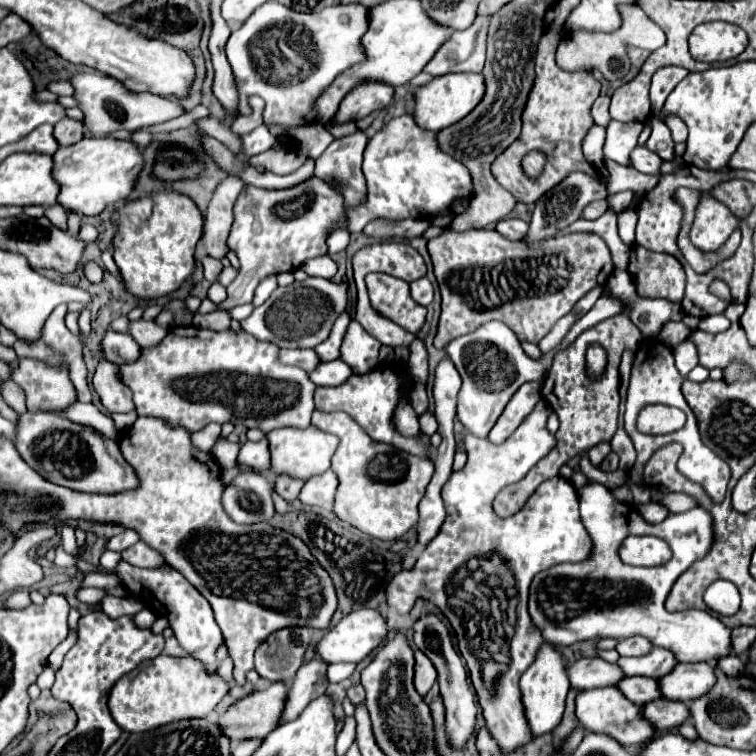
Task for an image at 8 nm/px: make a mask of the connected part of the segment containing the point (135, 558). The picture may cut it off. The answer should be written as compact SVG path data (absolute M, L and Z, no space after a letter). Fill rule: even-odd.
M139 540L137 544L133 544L131 548L121 552L123 560L129 562L131 566L139 566L139 568L157 568L159 564L165 564L163 556L159 556L159 552L155 552L151 546L147 546L143 540Z

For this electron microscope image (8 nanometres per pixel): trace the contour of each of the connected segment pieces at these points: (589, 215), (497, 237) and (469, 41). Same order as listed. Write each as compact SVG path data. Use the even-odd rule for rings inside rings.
M599 200L599 202L595 202L595 204L589 204L589 208L587 208L587 212L583 212L583 218L585 220L596 220L600 216L602 216L608 209L608 203L605 200Z
M445 228L439 236L427 242L427 250L433 262L433 272L439 282L441 298L443 298L443 312L439 318L439 328L435 336L435 348L445 348L451 340L477 330L481 324L489 320L505 322L521 342L537 344L553 326L555 322L569 314L571 308L595 286L605 284L609 274L613 272L611 252L601 236L592 232L570 233L545 240L541 244L521 244L505 240L499 232L483 230L467 230L455 232ZM473 286L481 286L485 300L479 302L479 290Z
M477 16L475 22L461 32L455 32L443 48L431 58L425 66L425 72L431 76L443 76L449 72L481 72L485 64L485 34L487 34L485 16Z

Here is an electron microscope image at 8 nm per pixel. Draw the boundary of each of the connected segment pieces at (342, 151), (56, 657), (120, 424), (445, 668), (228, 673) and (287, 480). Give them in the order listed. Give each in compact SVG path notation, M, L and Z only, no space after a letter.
M357 128L355 134L337 138L329 148L315 160L315 174L331 184L339 184L347 204L359 204L365 192L365 178L361 172L363 152L369 138Z
M71 631L66 639L58 645L48 657L48 666L57 671L63 662L65 654L75 645L78 638L78 631Z
M131 410L131 412L127 412L127 414L115 414L113 420L115 420L117 428L119 428L121 432L125 432L125 430L127 430L135 420L137 420L137 412Z
M427 610L415 624L413 624L413 640L415 646L425 652L429 656L429 660L435 664L437 668L437 682L441 686L441 696L447 708L447 734L451 738L451 744L461 748L465 746L465 742L469 740L473 726L475 726L475 714L477 714L477 706L473 700L473 694L467 686L467 670L463 666L461 656L457 654L457 650L453 648L453 640L451 640L451 632L447 628L447 624L431 610Z
M231 654L221 662L220 667L217 669L218 674L223 678L227 684L229 684L230 689L235 685L235 680L233 677L233 658L231 658Z
M275 476L275 490L287 500L287 502L293 502L295 498L297 498L297 494L299 494L299 490L301 490L301 486L303 486L303 482L301 480L297 480L297 478L291 478L291 476Z

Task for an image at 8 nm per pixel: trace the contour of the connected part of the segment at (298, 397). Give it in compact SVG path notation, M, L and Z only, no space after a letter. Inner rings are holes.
M173 326L159 348L141 350L143 356L135 364L121 366L121 378L133 392L139 416L159 416L169 424L187 426L191 432L201 430L209 422L233 422L235 426L259 428L265 434L275 428L295 426L307 428L311 424L315 384L307 372L295 366L283 366L277 360L277 346L273 342L257 340L247 332L213 332L197 326Z

